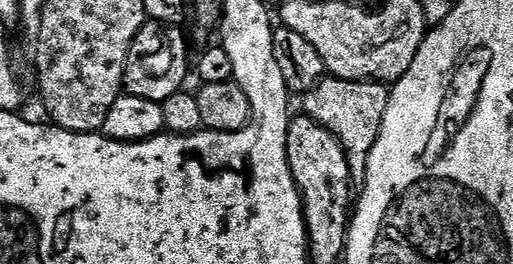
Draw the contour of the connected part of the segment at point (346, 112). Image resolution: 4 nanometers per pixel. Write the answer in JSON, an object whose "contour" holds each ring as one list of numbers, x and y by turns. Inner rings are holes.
{"contour":[[331,74,325,75,309,91,303,93,303,115,318,122,342,146,346,154,346,166,352,175,353,185,363,185,368,173,370,150,374,150,374,142,378,142,378,134,382,130,382,118,388,105,389,85,375,80,343,80]]}

